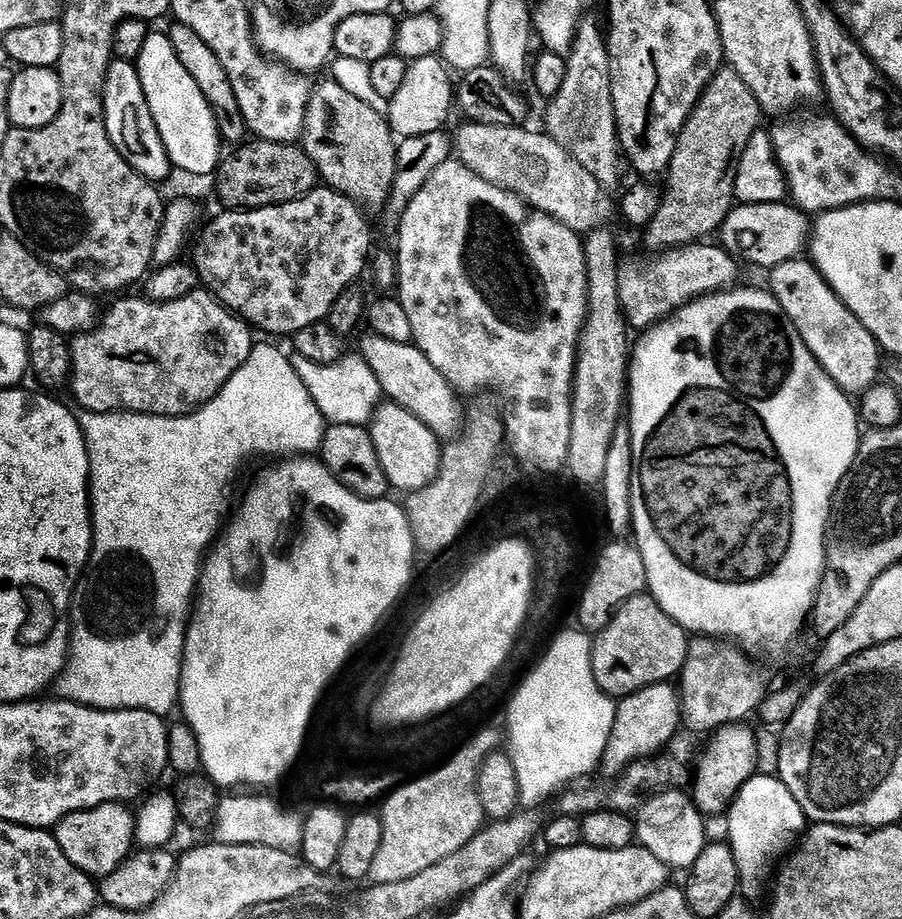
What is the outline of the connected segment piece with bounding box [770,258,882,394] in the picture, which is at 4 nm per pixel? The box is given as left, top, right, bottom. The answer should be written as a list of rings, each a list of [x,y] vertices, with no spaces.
[[[797,258],[782,262],[771,269],[772,297],[782,306],[786,318],[798,330],[802,342],[814,354],[827,376],[849,394],[863,394],[876,387],[880,376],[882,349],[870,330],[858,322],[858,318],[845,306],[842,298],[824,280],[820,269],[808,258]]]

